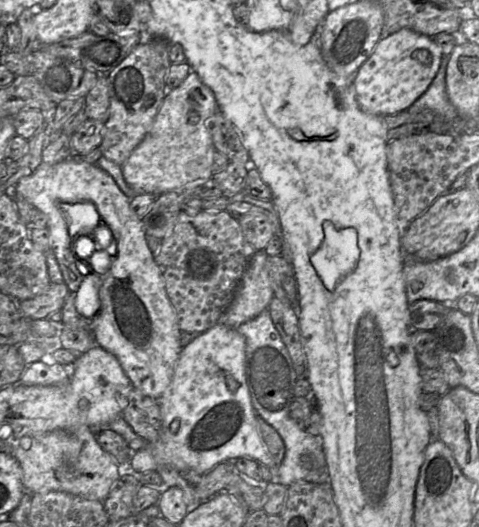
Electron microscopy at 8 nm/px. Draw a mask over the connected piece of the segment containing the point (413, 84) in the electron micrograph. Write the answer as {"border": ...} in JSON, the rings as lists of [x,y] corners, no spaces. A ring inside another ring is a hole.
{"border":[[[402,28],[376,44],[354,74],[355,98],[367,113],[385,117],[406,111],[430,86],[440,67],[443,52],[431,37]]]}

